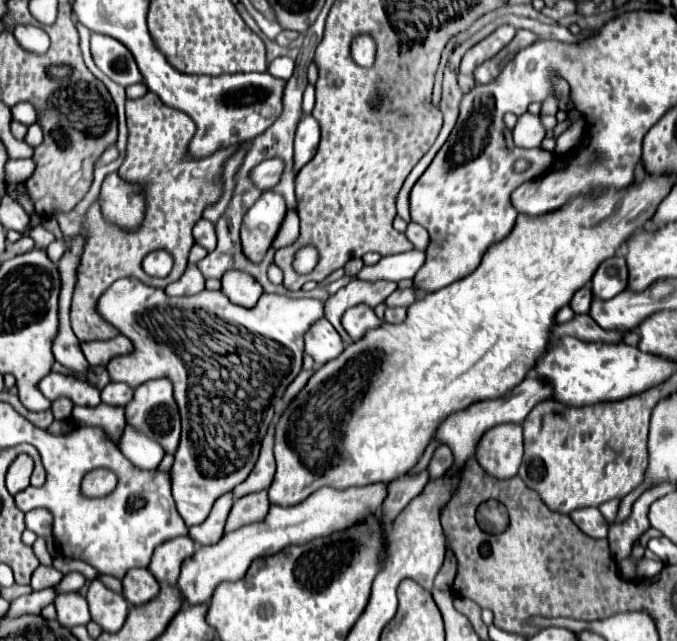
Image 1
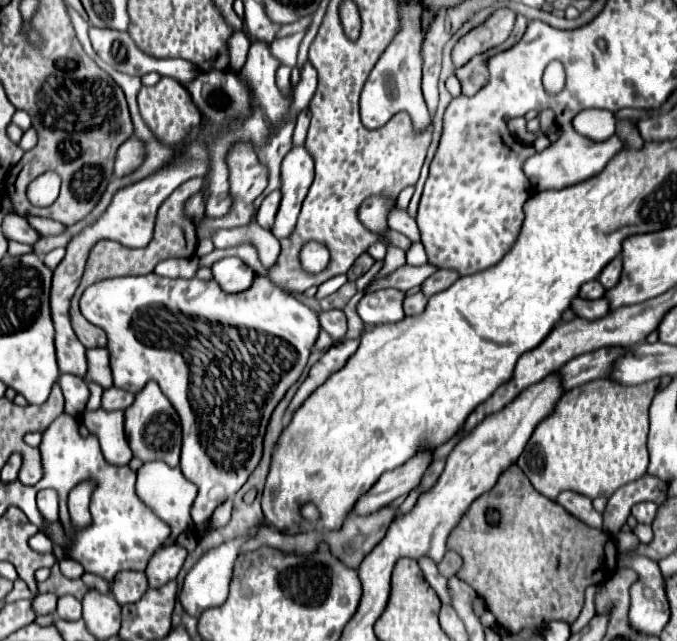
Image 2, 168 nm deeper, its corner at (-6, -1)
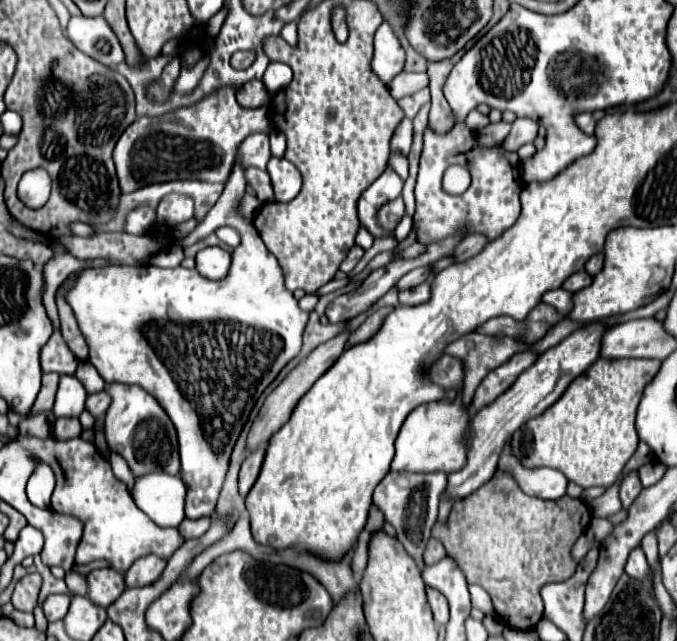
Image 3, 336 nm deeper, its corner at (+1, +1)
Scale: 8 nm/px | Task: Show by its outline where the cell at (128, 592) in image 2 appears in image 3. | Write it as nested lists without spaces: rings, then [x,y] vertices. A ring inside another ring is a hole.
[[[100,568],[100,570],[92,570],[86,576],[88,582],[88,598],[102,608],[108,608],[124,590],[124,576],[118,574],[112,568]]]

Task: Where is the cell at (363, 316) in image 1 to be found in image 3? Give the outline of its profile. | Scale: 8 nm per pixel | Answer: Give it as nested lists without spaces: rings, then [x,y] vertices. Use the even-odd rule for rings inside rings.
[[[430,266],[414,268],[406,276],[402,276],[396,286],[398,286],[398,290],[406,290],[406,288],[414,288],[414,286],[426,282],[426,280],[432,280],[432,278],[434,278],[434,274],[432,274],[432,268]]]

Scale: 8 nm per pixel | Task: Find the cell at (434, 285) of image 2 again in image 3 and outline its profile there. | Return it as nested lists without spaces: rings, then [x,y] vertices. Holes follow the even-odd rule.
[[[478,232],[468,234],[468,236],[458,244],[458,248],[456,248],[456,252],[454,252],[456,262],[464,262],[464,260],[476,256],[476,254],[486,246],[486,242],[488,242],[488,238],[486,238],[484,234],[478,234]]]

